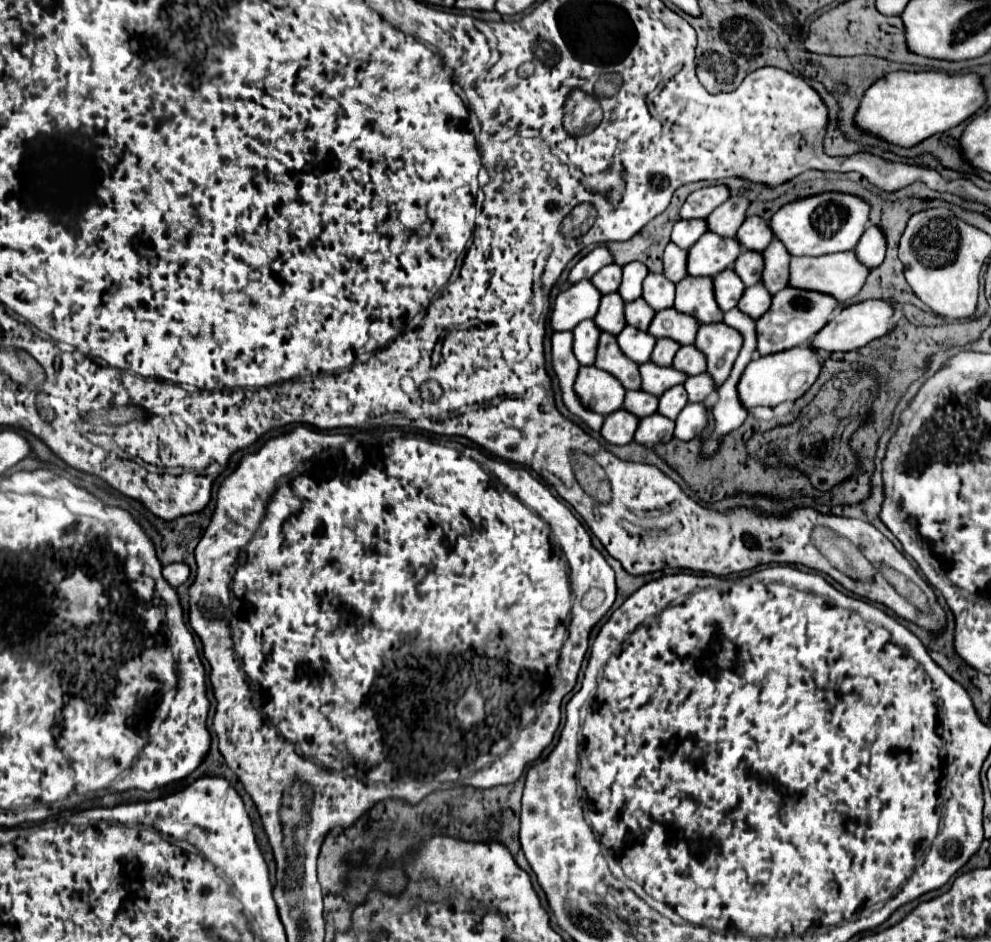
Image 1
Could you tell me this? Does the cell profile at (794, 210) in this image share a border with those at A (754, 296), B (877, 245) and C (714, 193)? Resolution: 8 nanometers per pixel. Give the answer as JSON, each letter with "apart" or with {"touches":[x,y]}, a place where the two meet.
{"A":"apart","B":{"touches":[860,237]},"C":"apart"}

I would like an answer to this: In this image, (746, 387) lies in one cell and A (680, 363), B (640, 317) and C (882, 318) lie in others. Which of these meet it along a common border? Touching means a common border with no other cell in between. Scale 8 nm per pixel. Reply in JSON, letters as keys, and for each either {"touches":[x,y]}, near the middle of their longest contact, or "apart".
{"A":"apart","B":"apart","C":{"touches":[812,348]}}

